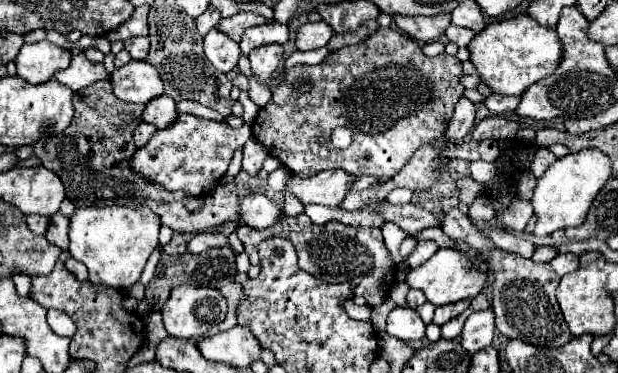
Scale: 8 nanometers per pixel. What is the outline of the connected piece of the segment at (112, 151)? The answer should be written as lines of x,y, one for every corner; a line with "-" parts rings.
109,81
93,83
83,91
73,95
75,115
67,131
47,137
33,145
31,157
39,159
43,167
55,171
67,189
67,199
75,207
107,207
107,205
127,205
139,207
147,199
161,201
181,201
187,209
203,205
201,197
189,197
181,191
167,191
159,183
145,179
131,169
131,157
137,151
133,141
133,131
143,121
143,107
139,103
127,103
115,97

